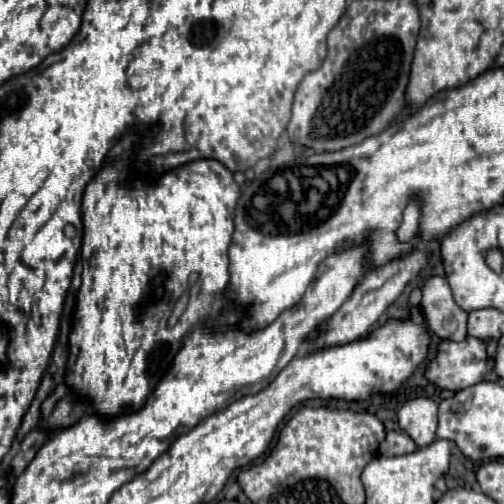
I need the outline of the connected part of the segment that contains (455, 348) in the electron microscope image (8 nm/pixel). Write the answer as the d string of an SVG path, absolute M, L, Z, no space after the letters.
M476 337L464 341L442 339L434 359L426 367L426 379L440 389L458 391L476 385L488 373L486 343Z

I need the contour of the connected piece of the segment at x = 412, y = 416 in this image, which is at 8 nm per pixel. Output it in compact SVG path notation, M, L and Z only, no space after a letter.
M428 397L410 399L398 411L398 423L418 447L426 447L436 439L438 405Z

